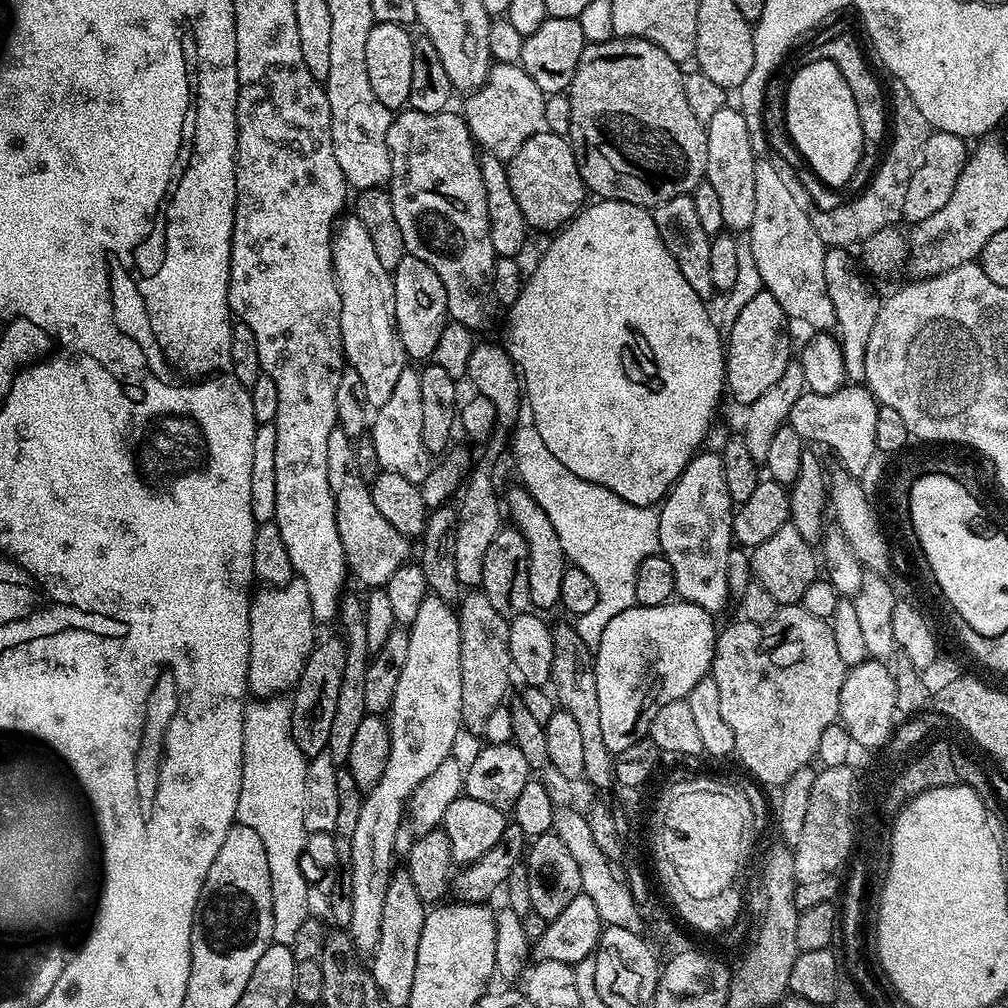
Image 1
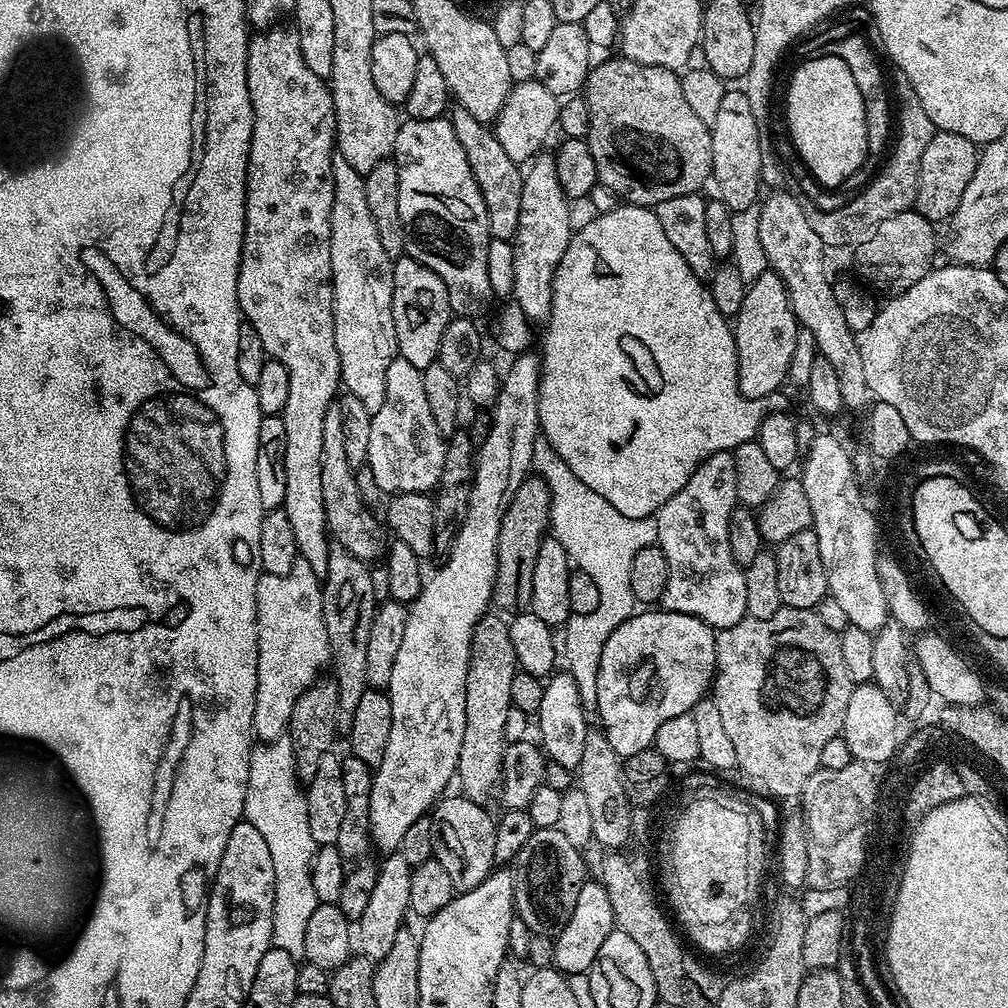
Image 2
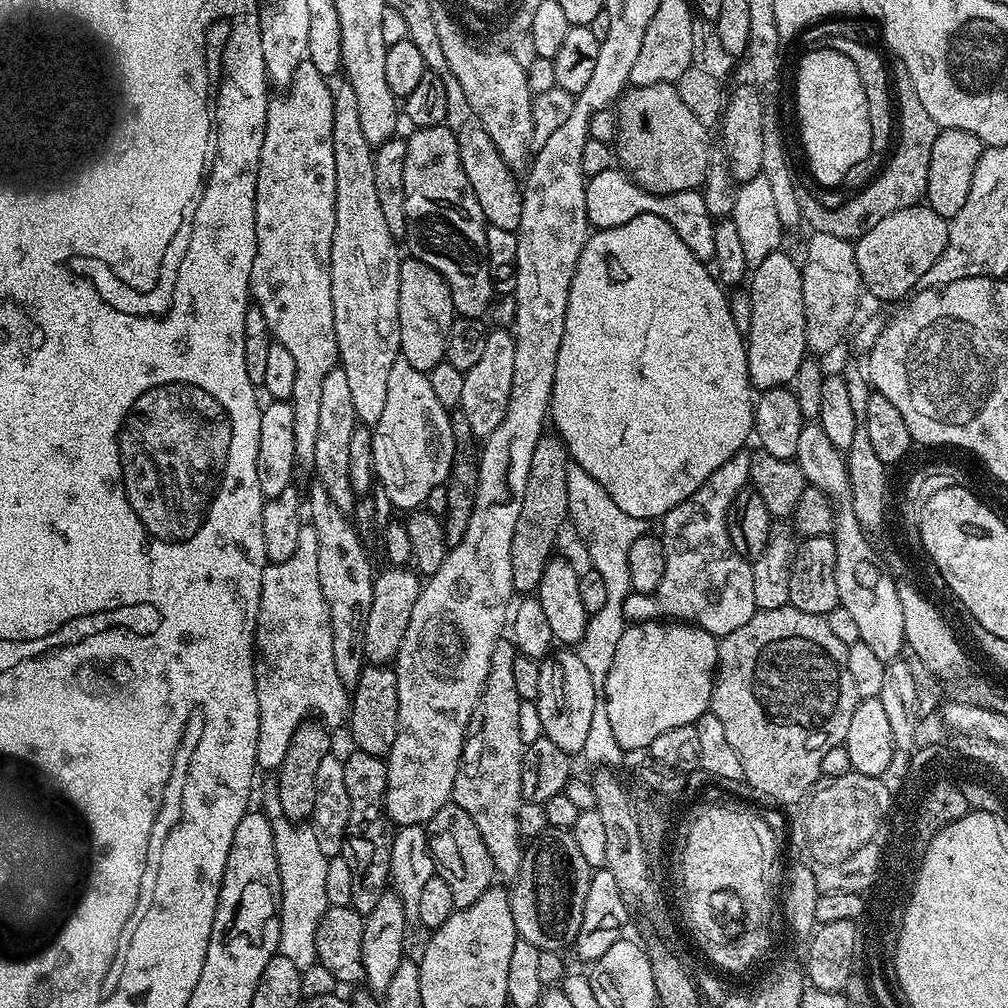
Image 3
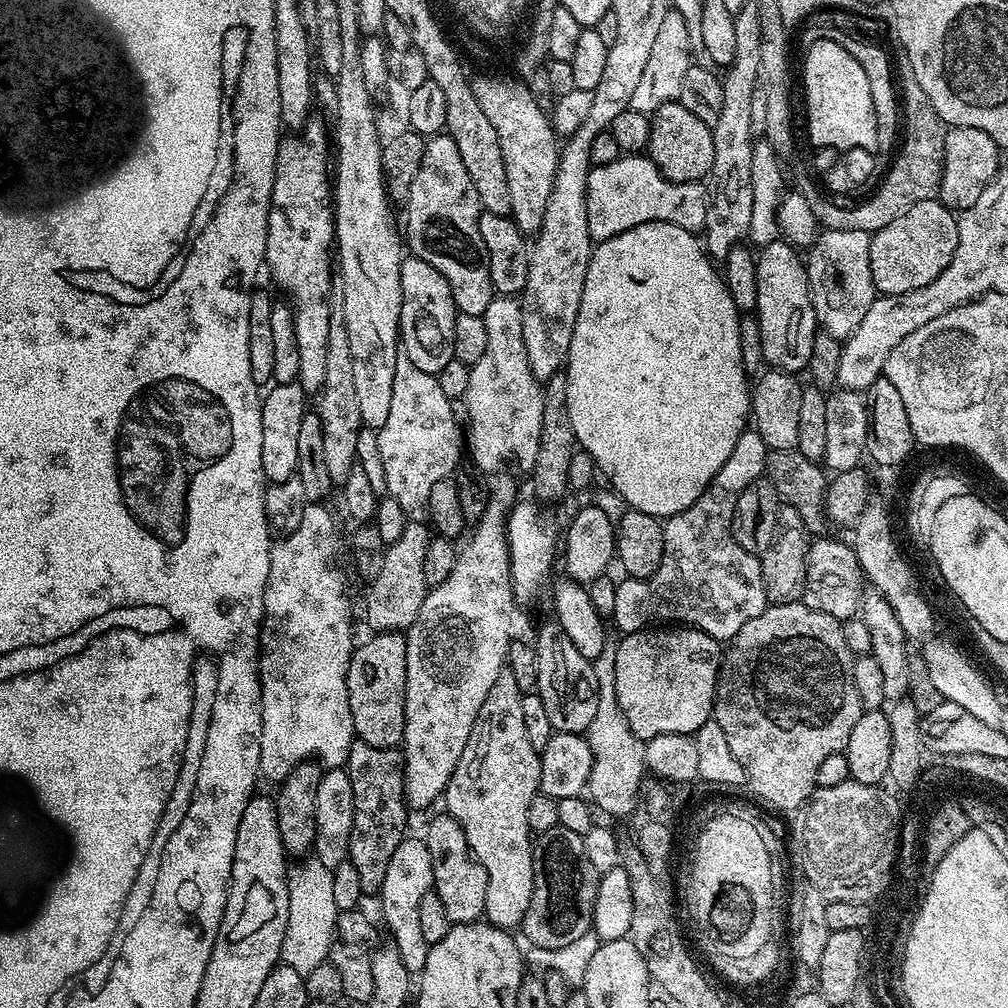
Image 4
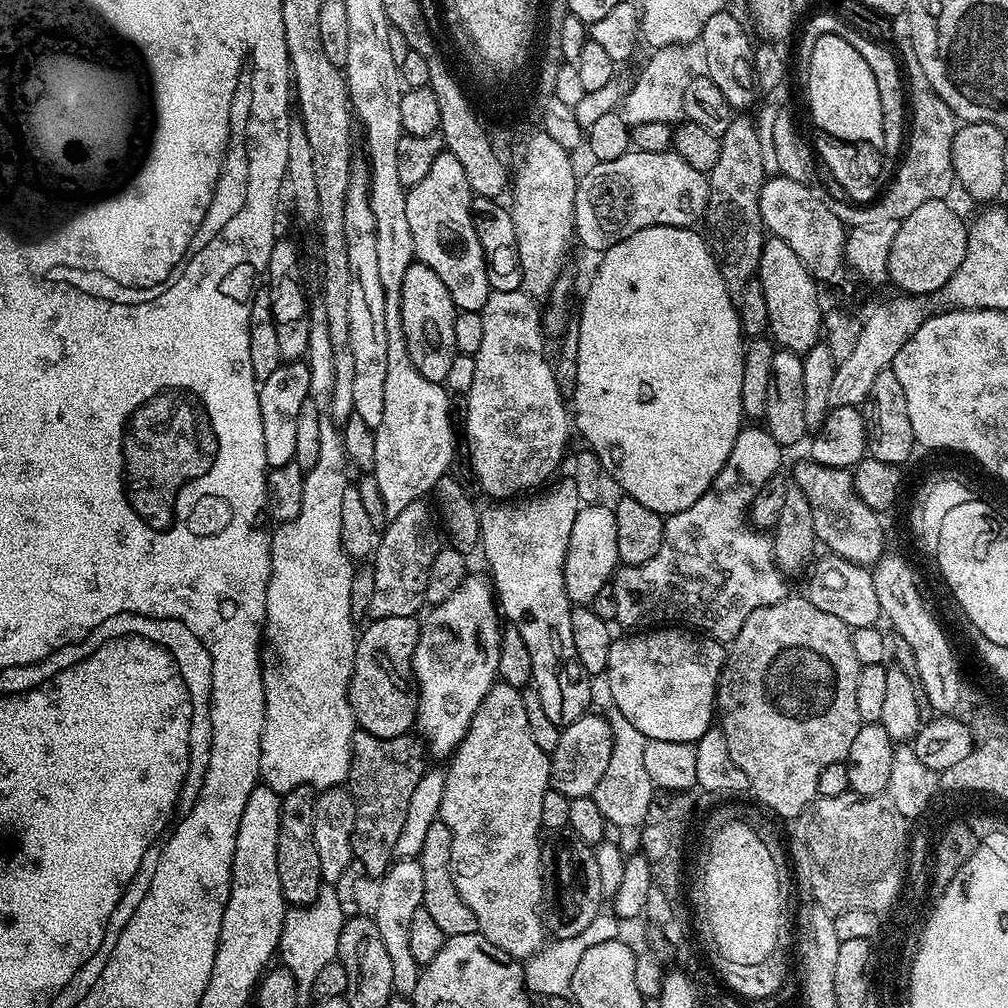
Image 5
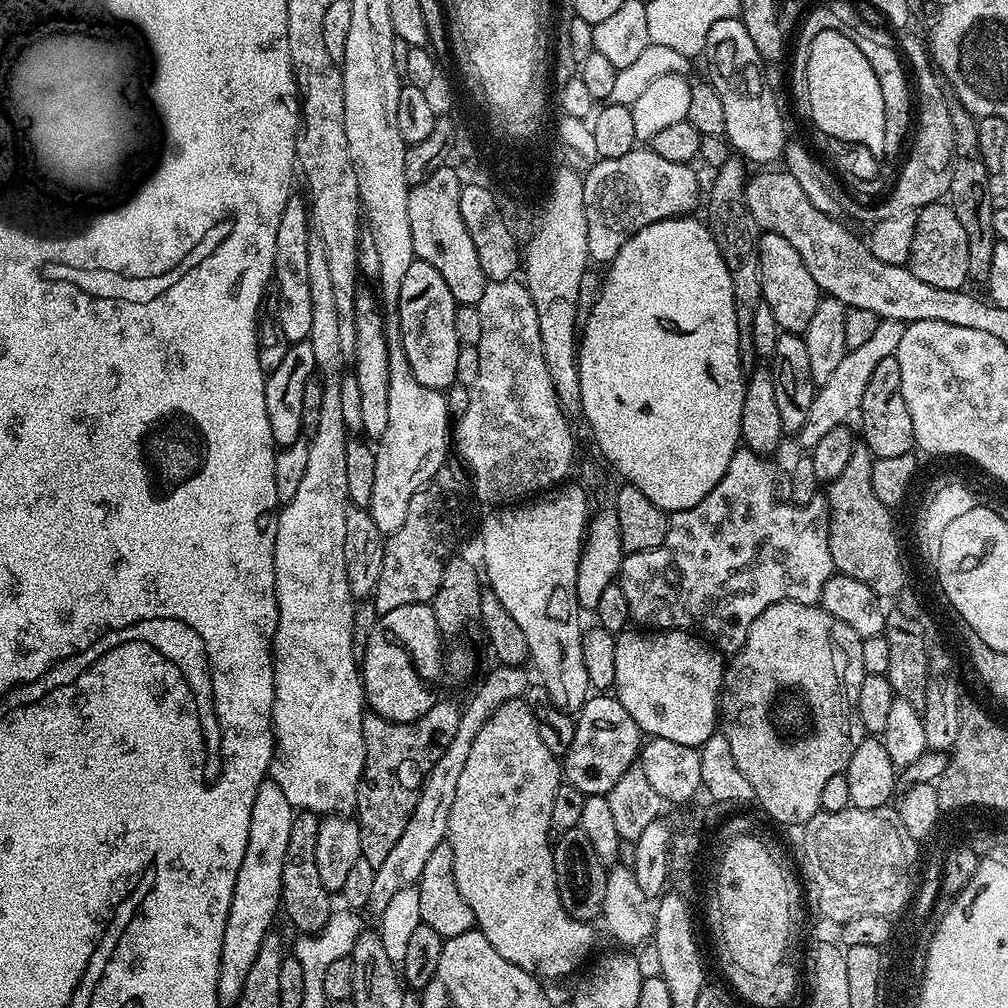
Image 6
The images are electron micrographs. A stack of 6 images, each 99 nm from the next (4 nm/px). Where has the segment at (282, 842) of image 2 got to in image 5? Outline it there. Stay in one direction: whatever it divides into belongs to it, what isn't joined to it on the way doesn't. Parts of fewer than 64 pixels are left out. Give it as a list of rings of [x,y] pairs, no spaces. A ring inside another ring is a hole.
[[[332,886],[321,887],[318,898],[313,904],[292,906],[284,913],[284,925],[280,935],[278,956],[283,967],[294,974],[296,985],[301,993],[308,994],[316,987],[316,979],[326,962],[337,959],[338,936],[342,934],[342,926],[346,917],[336,897],[336,889]]]

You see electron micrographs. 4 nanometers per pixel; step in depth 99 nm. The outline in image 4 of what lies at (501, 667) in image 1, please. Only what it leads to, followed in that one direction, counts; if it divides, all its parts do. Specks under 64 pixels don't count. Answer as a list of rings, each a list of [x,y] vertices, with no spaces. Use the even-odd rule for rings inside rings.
[[[505,666],[490,686],[482,710],[478,710],[470,738],[464,747],[462,766],[454,770],[442,797],[447,815],[460,823],[466,834],[466,842],[472,857],[486,870],[486,906],[484,916],[487,923],[505,930],[516,930],[523,925],[524,915],[530,906],[534,890],[534,866],[532,865],[533,833],[529,832],[530,802],[540,792],[540,754],[530,746],[526,725],[522,719],[522,698],[524,693],[514,683],[514,674]]]

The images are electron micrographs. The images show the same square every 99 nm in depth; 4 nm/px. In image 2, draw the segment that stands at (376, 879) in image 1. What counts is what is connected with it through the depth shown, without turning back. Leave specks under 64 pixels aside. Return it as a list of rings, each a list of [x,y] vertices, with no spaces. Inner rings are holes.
[[[525,350],[515,357],[516,360],[508,368],[508,373],[503,373],[500,382],[500,392],[496,395],[496,403],[491,409],[492,425],[488,428],[488,433],[484,436],[484,441],[479,441],[478,451],[475,453],[476,473],[474,474],[474,482],[472,483],[472,493],[470,494],[470,502],[468,503],[468,513],[462,522],[462,526],[456,535],[456,541],[452,544],[452,549],[446,553],[447,559],[456,560],[456,568],[444,564],[436,573],[429,575],[424,581],[424,589],[418,594],[418,598],[413,600],[408,608],[408,617],[406,618],[406,631],[402,637],[402,647],[398,649],[398,659],[394,661],[394,670],[390,674],[390,682],[386,689],[390,698],[390,706],[392,707],[392,721],[390,722],[390,742],[386,742],[386,754],[382,758],[382,762],[374,770],[372,777],[372,789],[370,790],[370,830],[372,831],[372,842],[380,854],[395,853],[400,847],[402,838],[406,834],[406,830],[410,830],[410,826],[414,826],[414,822],[425,819],[429,815],[430,809],[435,805],[436,801],[445,795],[448,783],[453,783],[454,777],[457,775],[456,767],[458,766],[458,754],[462,750],[462,734],[466,730],[466,676],[470,670],[470,654],[472,653],[472,639],[474,638],[474,630],[478,626],[478,622],[483,616],[489,615],[490,609],[493,607],[492,591],[494,590],[494,582],[496,581],[496,571],[498,570],[498,530],[502,526],[502,514],[506,514],[506,510],[510,506],[510,502],[514,498],[514,494],[518,490],[518,486],[532,472],[532,455],[534,454],[534,442],[541,435],[540,419],[538,418],[538,390],[540,389],[540,357],[535,351]]]

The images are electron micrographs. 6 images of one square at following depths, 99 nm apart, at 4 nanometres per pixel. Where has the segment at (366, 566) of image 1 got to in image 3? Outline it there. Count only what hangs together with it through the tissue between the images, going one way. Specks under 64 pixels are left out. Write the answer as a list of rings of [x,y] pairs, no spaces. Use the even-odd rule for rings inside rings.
[[[339,366],[332,368],[330,374],[322,382],[320,396],[320,412],[318,414],[318,442],[314,446],[314,462],[311,467],[318,475],[318,483],[326,486],[326,494],[330,494],[334,506],[348,514],[353,511],[357,502],[357,495],[350,486],[350,437],[358,427],[354,401],[350,395],[350,385],[346,379],[346,370]]]

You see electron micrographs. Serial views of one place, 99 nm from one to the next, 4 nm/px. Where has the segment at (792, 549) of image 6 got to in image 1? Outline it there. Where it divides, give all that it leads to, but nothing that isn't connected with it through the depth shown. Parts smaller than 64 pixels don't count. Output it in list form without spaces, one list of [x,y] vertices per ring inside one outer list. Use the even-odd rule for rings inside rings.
[[[704,450],[691,462],[668,490],[658,508],[660,552],[674,566],[676,596],[683,603],[702,606],[702,610],[719,614],[730,600],[726,558],[734,546],[732,513],[734,505],[726,490],[726,474],[722,471],[719,451]]]

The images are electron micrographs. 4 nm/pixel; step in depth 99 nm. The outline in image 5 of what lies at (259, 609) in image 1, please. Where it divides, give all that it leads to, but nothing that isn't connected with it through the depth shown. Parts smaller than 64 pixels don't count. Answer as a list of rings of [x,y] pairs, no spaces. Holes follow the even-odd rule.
[[[324,422],[318,462],[304,473],[302,510],[298,510],[298,518],[279,525],[277,532],[270,536],[272,565],[260,649],[260,677],[264,683],[260,780],[281,794],[303,784],[313,790],[343,785],[352,761],[352,735],[358,731],[358,725],[352,716],[348,687],[352,681],[358,628],[350,610],[354,561],[342,546],[342,498],[350,486],[348,468],[350,461],[344,449],[343,431],[331,422]]]

